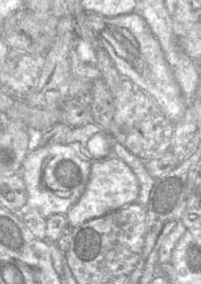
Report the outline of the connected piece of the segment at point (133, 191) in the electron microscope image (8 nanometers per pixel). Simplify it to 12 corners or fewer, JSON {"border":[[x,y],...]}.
{"border":[[121,159],[91,162],[86,187],[65,214],[76,227],[138,199]]}

